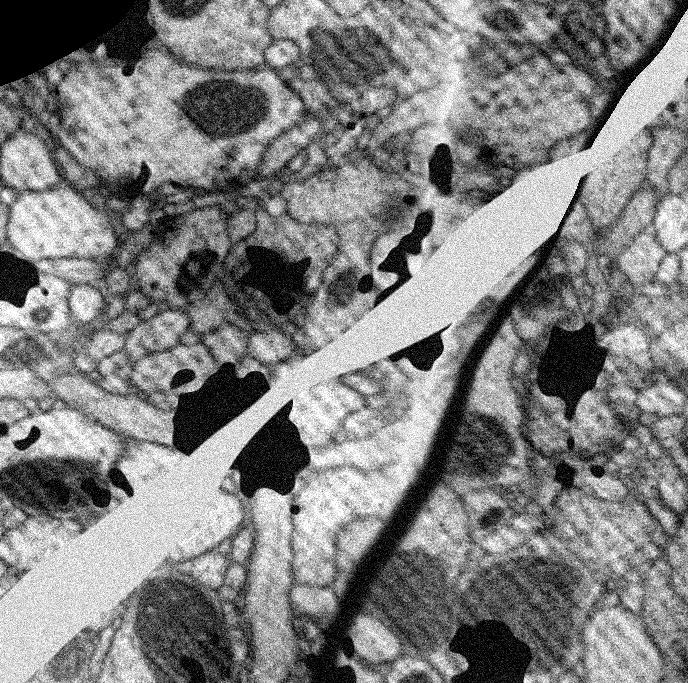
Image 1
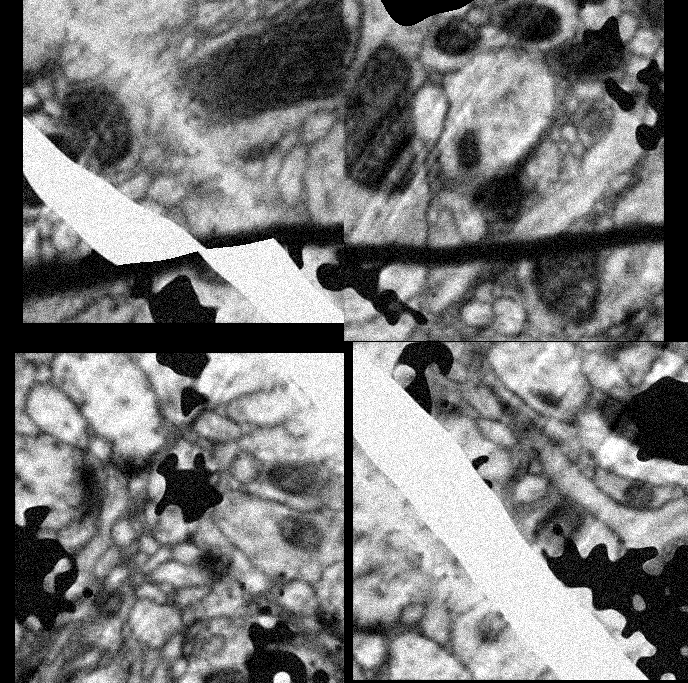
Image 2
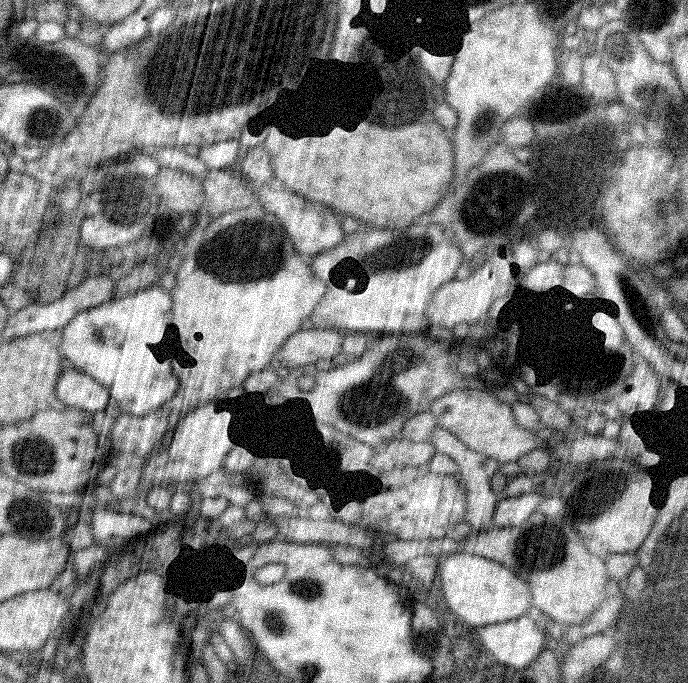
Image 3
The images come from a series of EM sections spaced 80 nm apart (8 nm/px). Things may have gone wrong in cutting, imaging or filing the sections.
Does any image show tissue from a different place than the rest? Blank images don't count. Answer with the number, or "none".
none

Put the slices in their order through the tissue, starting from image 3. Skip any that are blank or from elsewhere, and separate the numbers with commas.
3, 2, 1

